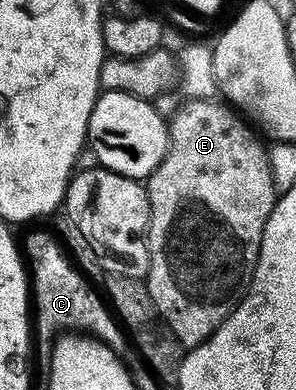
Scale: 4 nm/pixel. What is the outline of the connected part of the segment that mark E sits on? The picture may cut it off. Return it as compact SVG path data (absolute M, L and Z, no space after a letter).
M215 98L188 99L178 107L168 123L166 153L146 180L150 201L148 292L161 319L185 349L207 341L248 292L262 233L278 198L265 140L227 102L216 102Z

